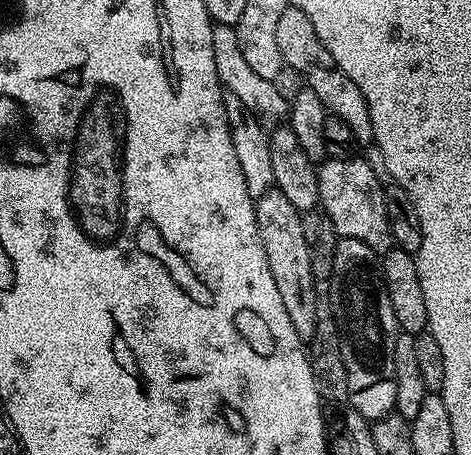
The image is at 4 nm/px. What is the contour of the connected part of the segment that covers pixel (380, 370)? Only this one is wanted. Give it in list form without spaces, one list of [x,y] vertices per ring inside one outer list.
[[[341,237],[333,245],[328,303],[338,323],[340,354],[348,370],[348,404],[365,420],[375,422],[395,411],[394,340],[400,331],[382,280],[379,253],[356,238]]]

